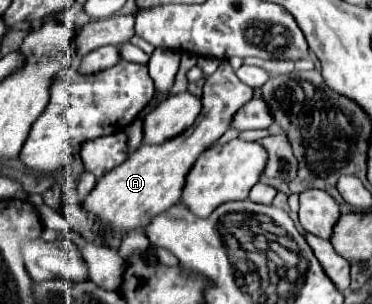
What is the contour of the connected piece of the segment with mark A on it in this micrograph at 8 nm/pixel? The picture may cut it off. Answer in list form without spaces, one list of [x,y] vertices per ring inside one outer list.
[[[221,60],[219,68],[215,74],[207,76],[205,86],[203,86],[203,108],[201,114],[197,116],[195,124],[185,130],[183,134],[175,136],[173,140],[167,140],[159,146],[151,144],[141,144],[125,164],[119,164],[109,172],[107,176],[99,178],[99,184],[93,188],[93,192],[83,200],[85,208],[103,220],[105,224],[109,222],[113,232],[107,236],[107,242],[117,250],[123,232],[127,230],[137,230],[145,226],[153,216],[159,212],[165,212],[177,200],[181,198],[181,192],[185,188],[185,178],[189,170],[193,168],[195,160],[199,158],[201,152],[211,148],[231,126],[235,112],[245,106],[253,98],[253,88],[243,84],[231,64],[227,60]]]

